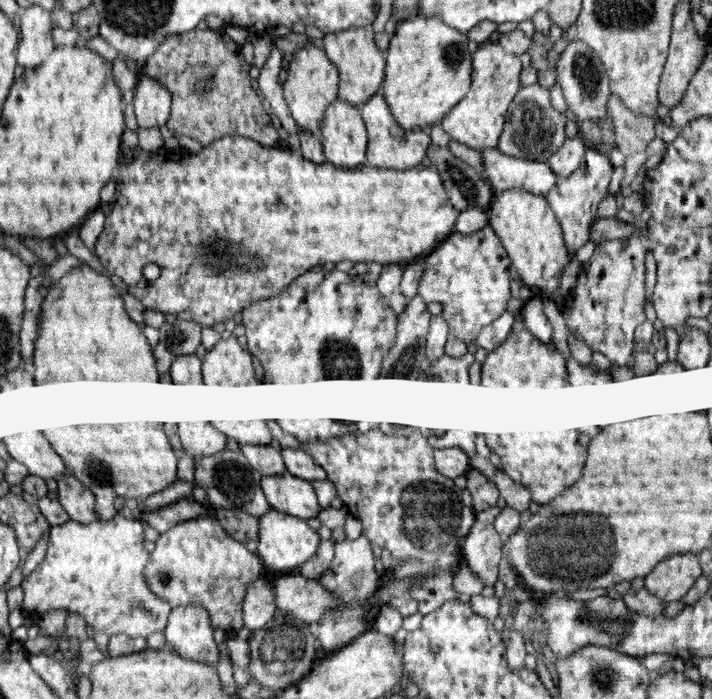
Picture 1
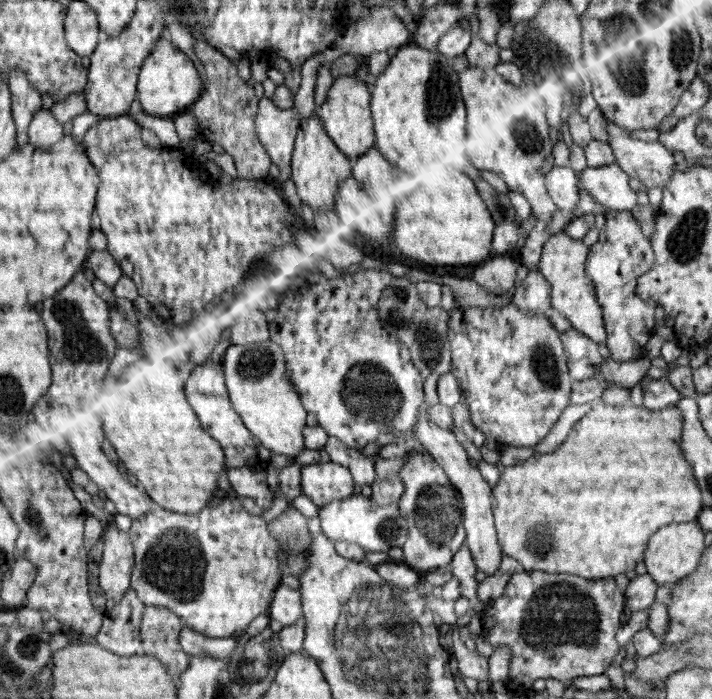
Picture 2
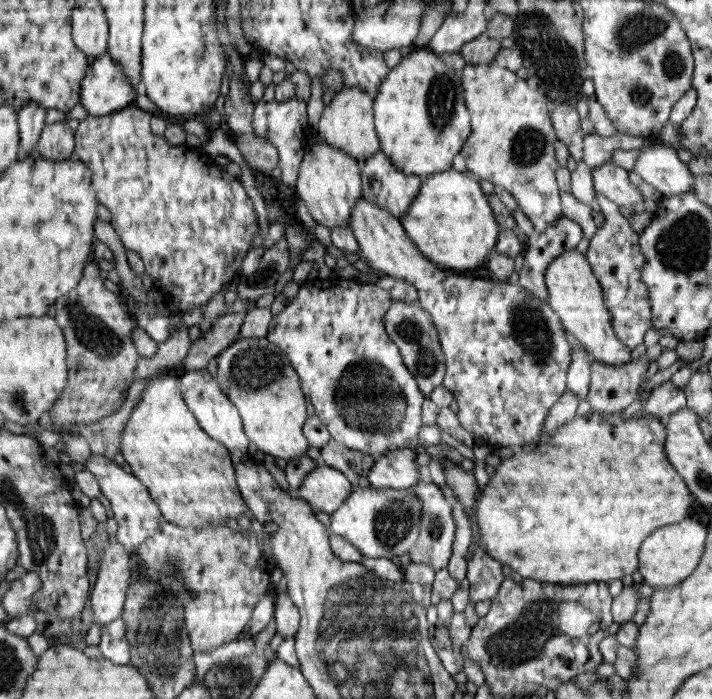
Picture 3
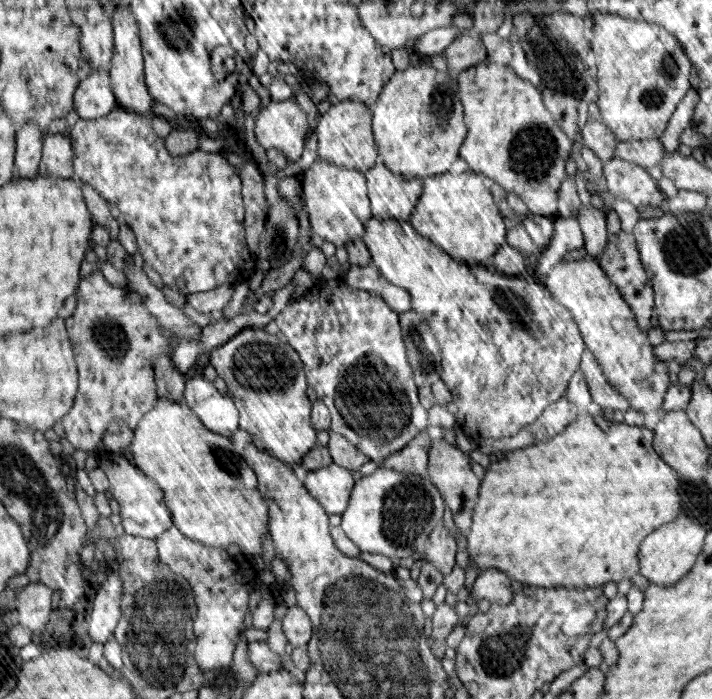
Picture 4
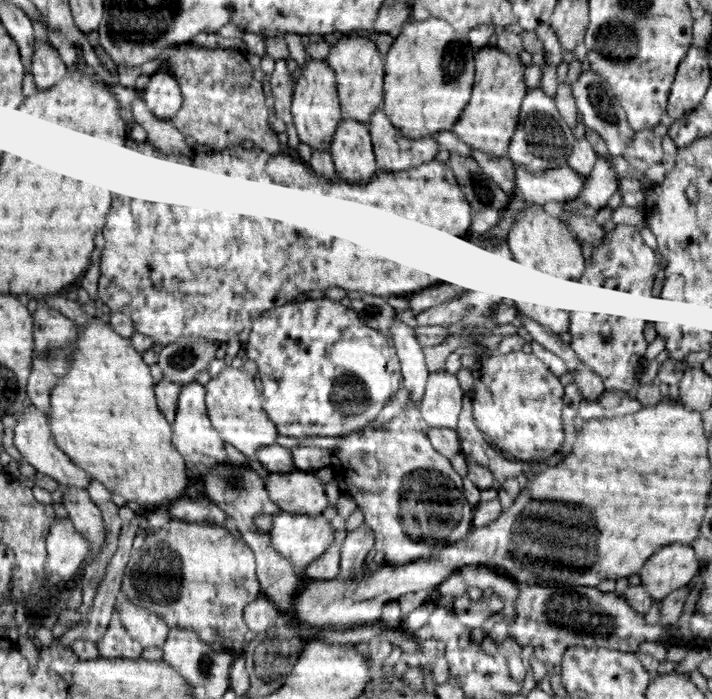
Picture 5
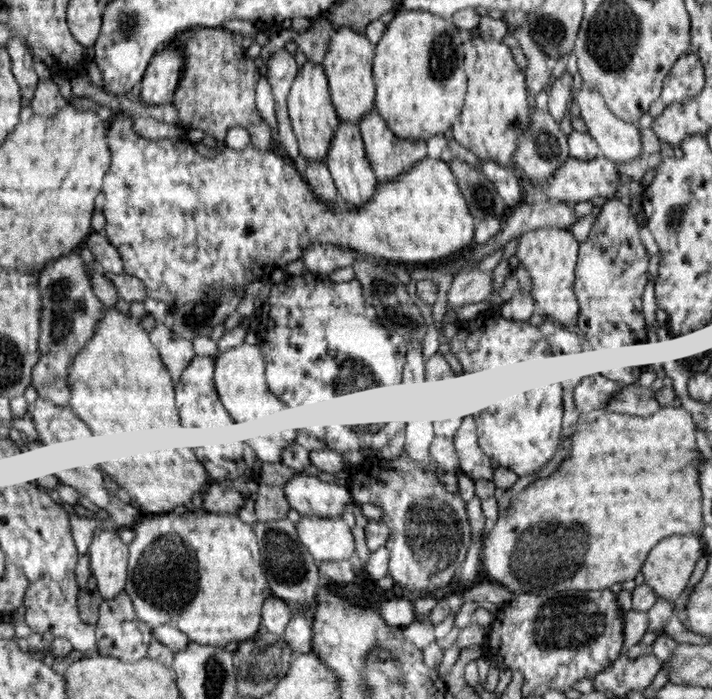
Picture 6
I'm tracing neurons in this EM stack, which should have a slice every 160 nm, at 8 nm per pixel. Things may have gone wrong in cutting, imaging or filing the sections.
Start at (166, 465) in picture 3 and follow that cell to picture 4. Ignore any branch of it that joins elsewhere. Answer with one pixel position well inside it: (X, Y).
(214, 497)

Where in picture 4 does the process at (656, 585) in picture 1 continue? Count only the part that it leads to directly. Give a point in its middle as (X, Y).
(670, 553)

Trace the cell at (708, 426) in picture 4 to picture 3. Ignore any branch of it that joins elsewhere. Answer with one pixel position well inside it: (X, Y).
(700, 397)

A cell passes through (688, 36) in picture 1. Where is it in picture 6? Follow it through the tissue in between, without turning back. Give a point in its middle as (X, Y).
(686, 81)

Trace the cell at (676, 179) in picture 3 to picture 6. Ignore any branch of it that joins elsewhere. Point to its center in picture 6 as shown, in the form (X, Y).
(617, 141)

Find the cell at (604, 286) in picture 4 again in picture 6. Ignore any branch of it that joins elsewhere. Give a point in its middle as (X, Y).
(550, 255)

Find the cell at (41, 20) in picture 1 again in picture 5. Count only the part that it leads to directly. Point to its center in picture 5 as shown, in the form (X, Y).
(48, 67)

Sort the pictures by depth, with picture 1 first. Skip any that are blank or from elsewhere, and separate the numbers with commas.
1, 5, 6, 2, 3, 4

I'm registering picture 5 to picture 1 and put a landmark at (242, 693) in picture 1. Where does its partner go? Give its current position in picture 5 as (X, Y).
(235, 694)

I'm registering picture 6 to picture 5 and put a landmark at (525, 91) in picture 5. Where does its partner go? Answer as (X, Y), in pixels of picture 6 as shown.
(517, 83)

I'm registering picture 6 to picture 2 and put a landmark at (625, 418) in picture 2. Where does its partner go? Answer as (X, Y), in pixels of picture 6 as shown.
(620, 429)

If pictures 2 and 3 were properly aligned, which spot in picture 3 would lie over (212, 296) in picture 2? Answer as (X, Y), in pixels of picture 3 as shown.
(217, 291)

